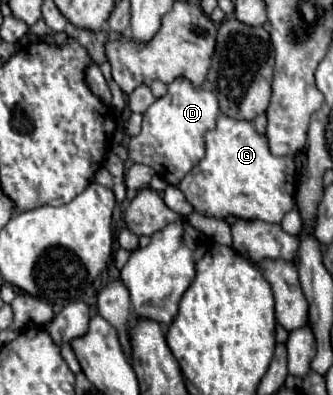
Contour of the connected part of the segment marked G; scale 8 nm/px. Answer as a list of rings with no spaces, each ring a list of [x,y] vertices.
[[[219,115],[215,129],[205,133],[205,157],[193,167],[193,173],[187,173],[179,183],[185,199],[199,215],[213,219],[227,219],[233,215],[267,223],[281,223],[283,215],[295,209],[295,187],[295,161],[271,155],[267,139],[255,133],[253,123],[235,121],[227,115]]]

